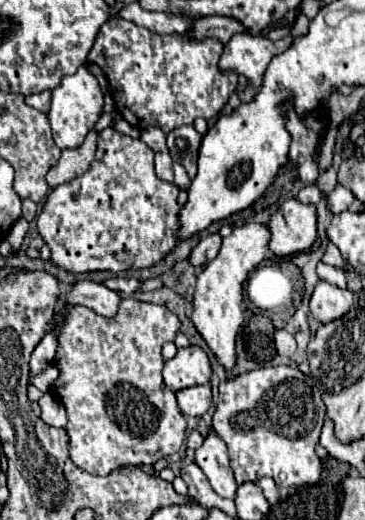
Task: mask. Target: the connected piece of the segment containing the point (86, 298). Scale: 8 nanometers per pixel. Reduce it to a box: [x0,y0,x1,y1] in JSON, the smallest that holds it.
[60,281,120,317]

